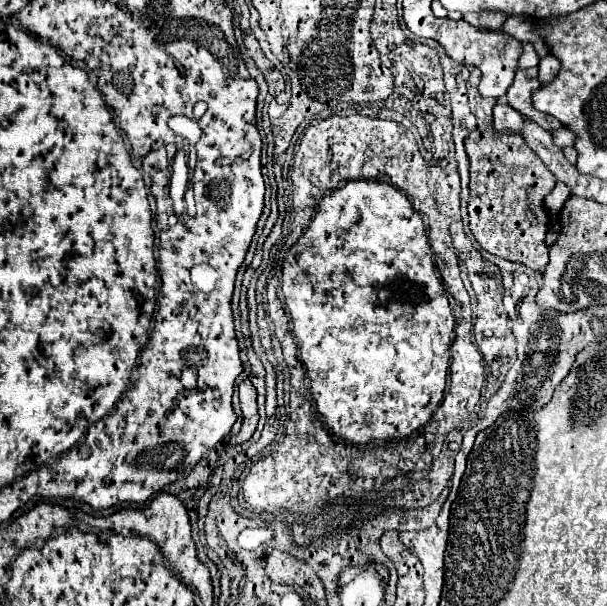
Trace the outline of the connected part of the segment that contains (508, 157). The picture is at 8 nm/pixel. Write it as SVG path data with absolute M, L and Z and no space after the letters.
M489 127L487 131L475 129L473 133L467 135L465 139L465 149L469 157L469 227L481 245L481 249L503 257L513 263L527 265L529 269L535 271L545 271L545 265L549 263L547 255L547 243L545 243L545 233L547 233L547 221L549 215L545 211L543 199L545 195L555 187L555 177L553 173L543 165L543 161L527 147L521 135L499 135Z

